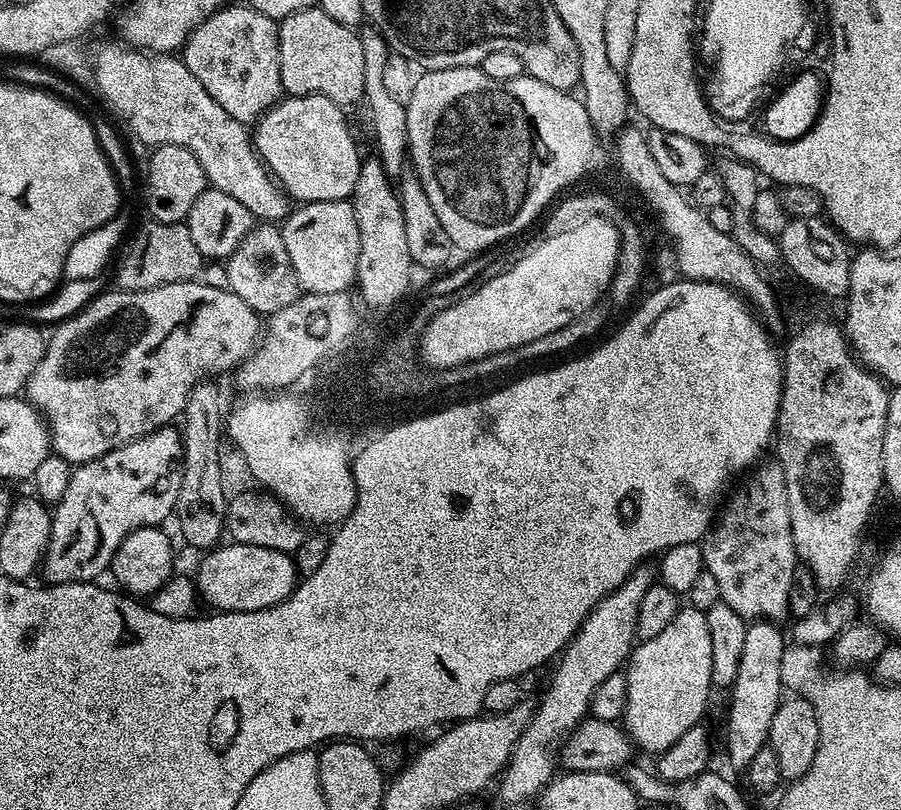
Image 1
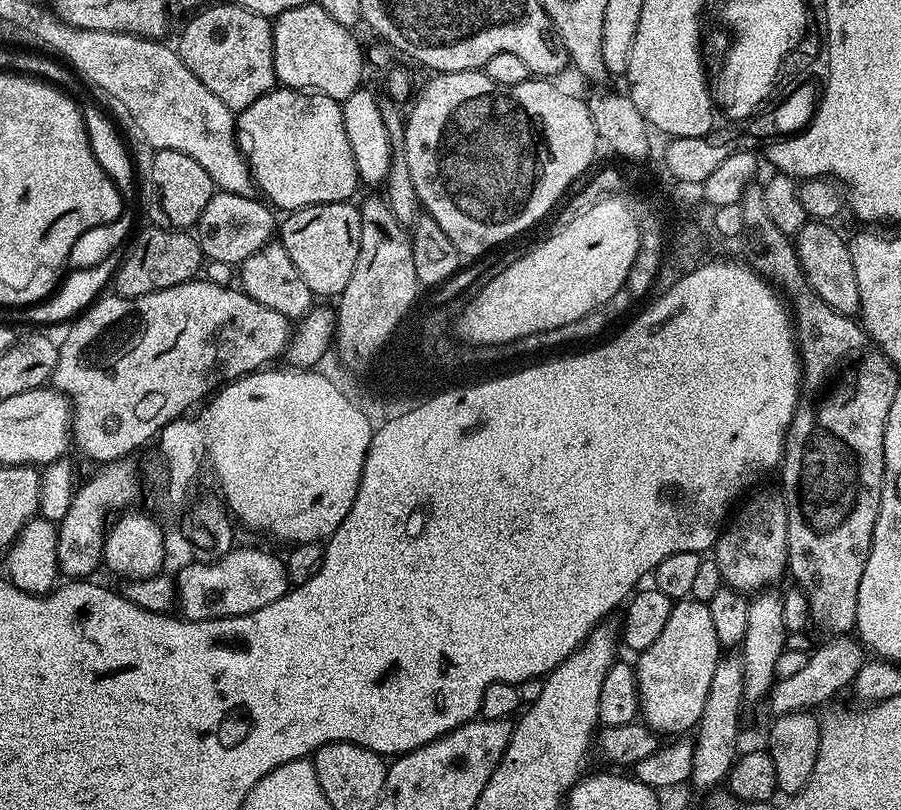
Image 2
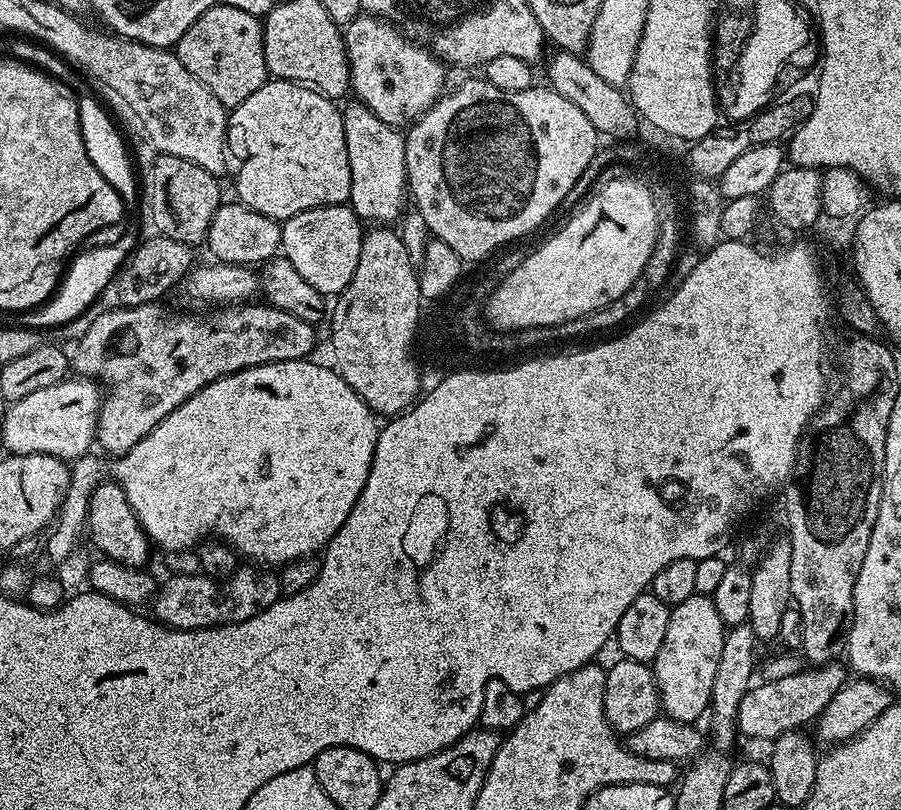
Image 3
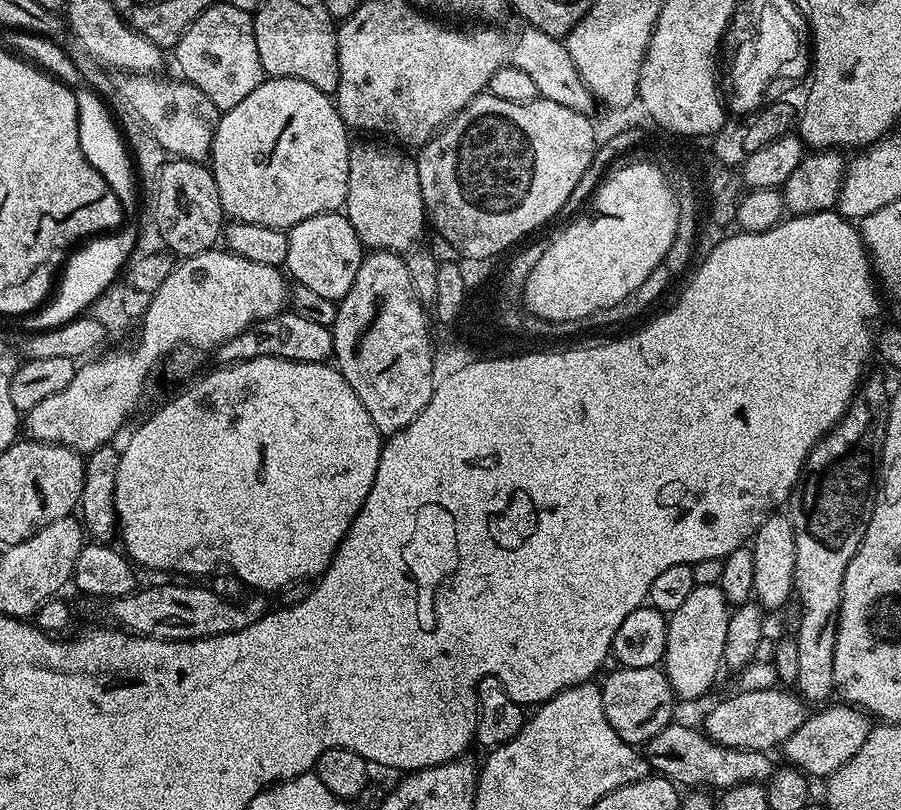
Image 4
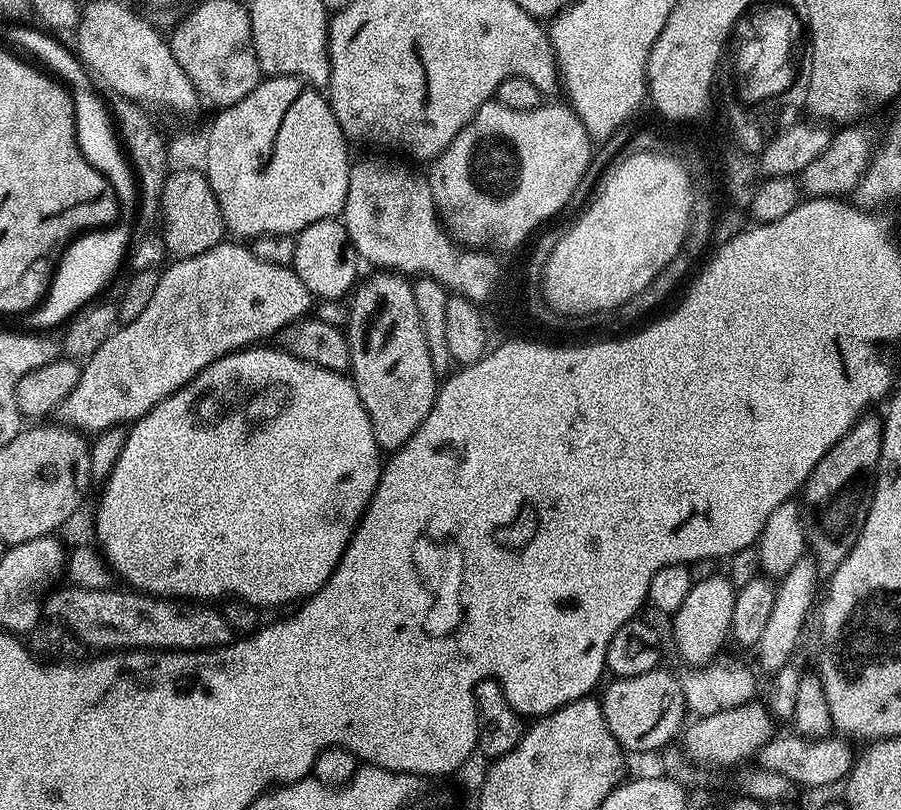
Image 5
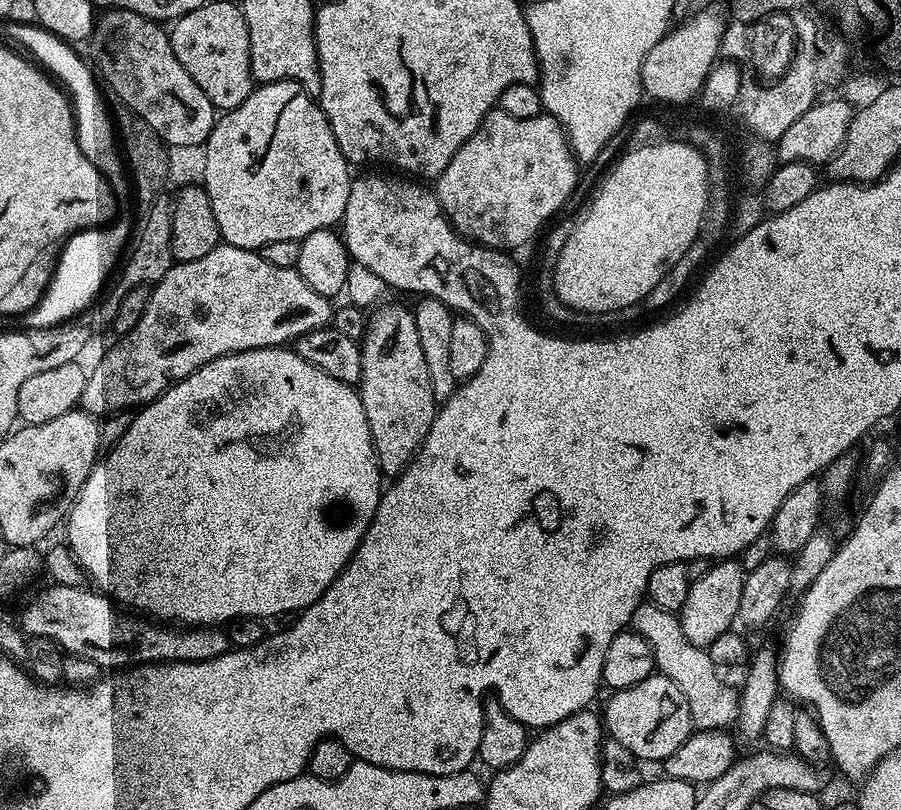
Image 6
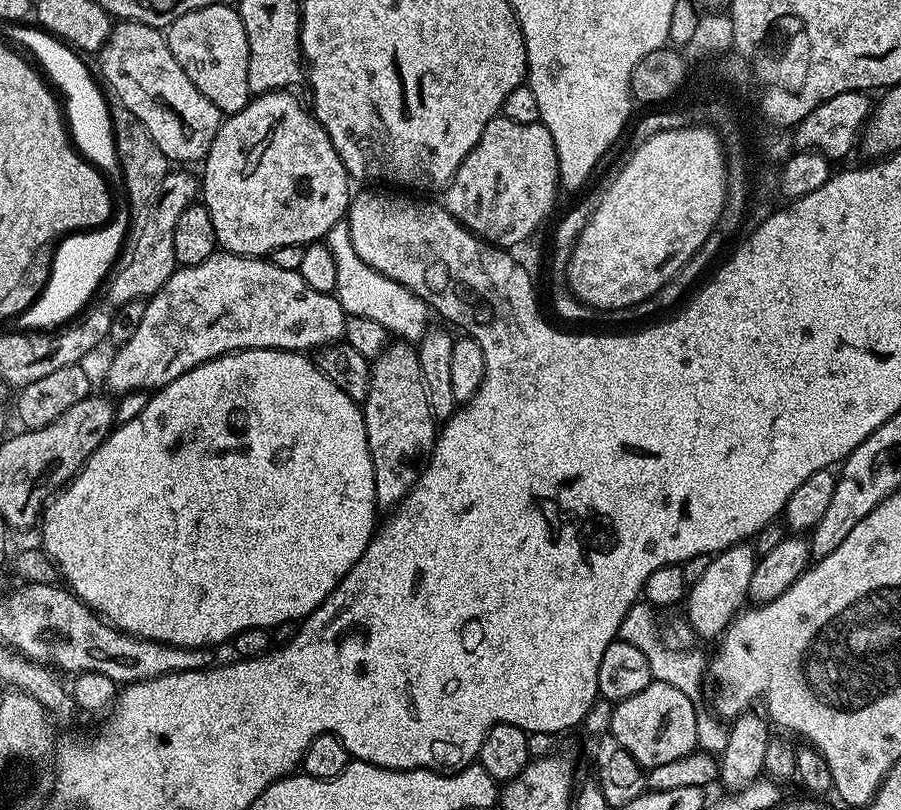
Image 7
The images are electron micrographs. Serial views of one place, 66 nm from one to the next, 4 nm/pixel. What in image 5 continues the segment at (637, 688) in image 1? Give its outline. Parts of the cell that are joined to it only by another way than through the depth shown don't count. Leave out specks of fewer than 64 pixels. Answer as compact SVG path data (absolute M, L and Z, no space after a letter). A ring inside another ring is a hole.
M717 574L697 580L692 585L686 602L671 617L672 636L676 639L676 652L688 666L710 665L717 659L720 647L729 643L734 618L734 598L737 587L727 575Z

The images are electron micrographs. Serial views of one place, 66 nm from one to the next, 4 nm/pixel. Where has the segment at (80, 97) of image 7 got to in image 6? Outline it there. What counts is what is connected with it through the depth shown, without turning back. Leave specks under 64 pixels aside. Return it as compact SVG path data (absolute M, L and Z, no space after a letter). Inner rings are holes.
M29 24L30 25L18 25L12 32L13 38L21 40L21 42L37 56L35 59L66 89L76 118L76 137L82 146L82 154L86 154L86 158L90 158L90 162L94 162L94 166L97 170L103 172L104 175L108 177L108 184L112 187L112 191L117 197L123 198L127 192L129 195L130 180L124 172L125 177L120 173L122 160L119 155L116 157L116 150L118 154L118 140L114 135L114 124L110 119L109 110L107 112L107 110L104 109L106 104L102 99L101 89L96 89L96 84L92 81L93 69L91 67L88 69L87 66L80 61L80 56L72 49L75 47L73 47L71 43L59 40L56 36L50 35L39 26Z

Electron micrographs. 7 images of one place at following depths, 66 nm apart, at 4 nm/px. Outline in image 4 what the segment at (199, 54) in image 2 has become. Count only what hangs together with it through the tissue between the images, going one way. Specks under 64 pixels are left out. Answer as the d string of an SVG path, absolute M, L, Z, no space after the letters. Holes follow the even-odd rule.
M226 2L210 6L182 34L174 49L179 75L189 80L221 113L226 113L242 98L248 97L266 78L262 58L258 58L258 42L254 42L253 13L238 10Z

